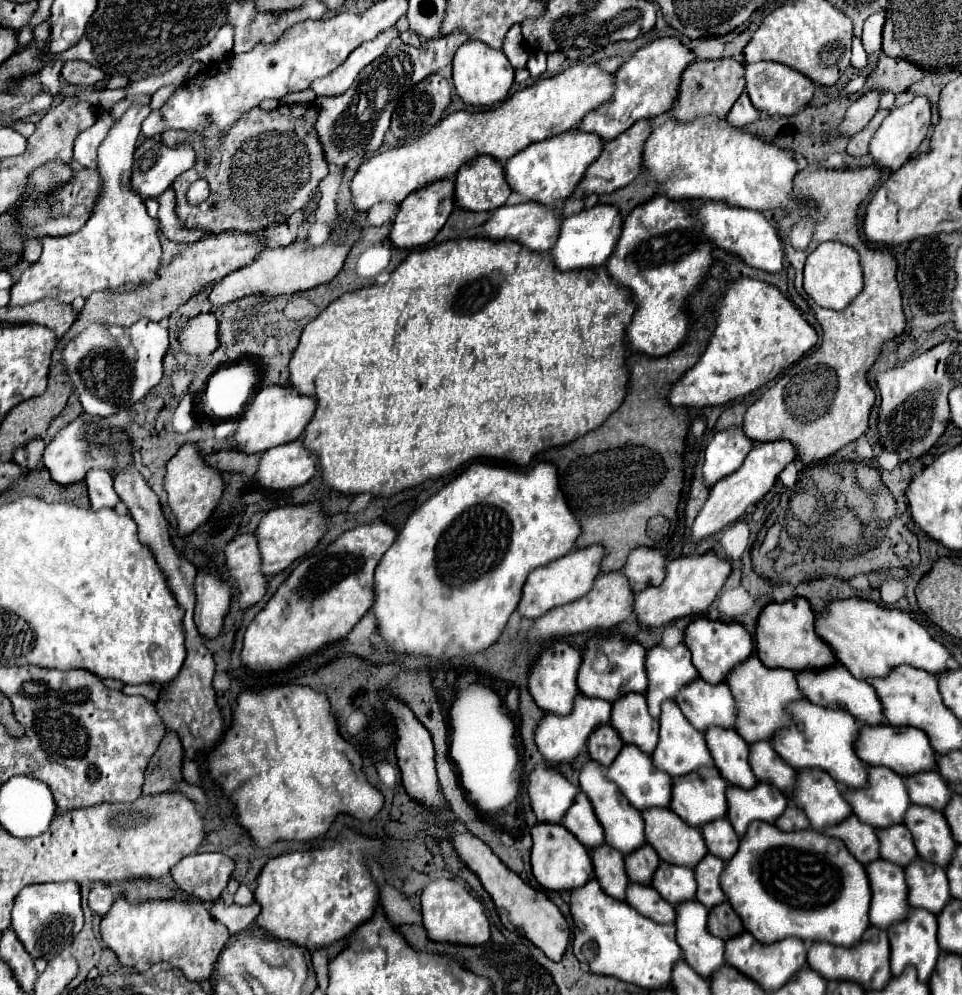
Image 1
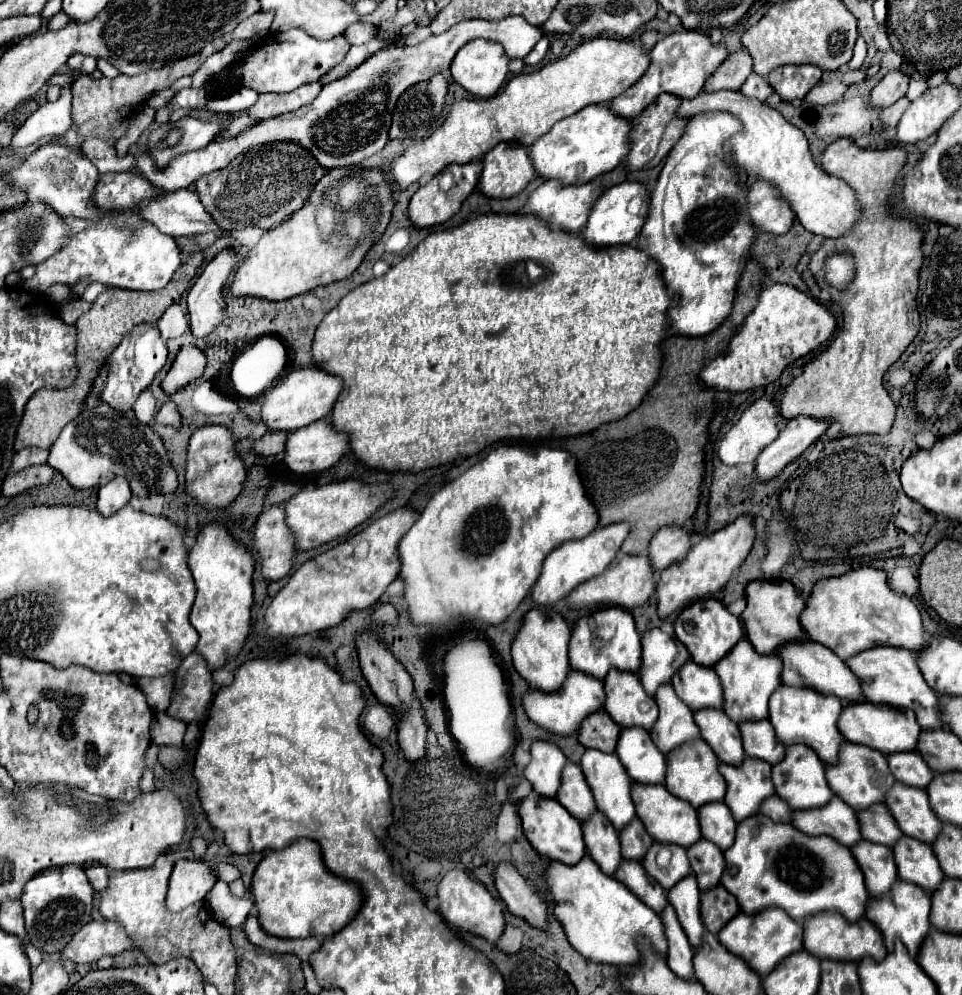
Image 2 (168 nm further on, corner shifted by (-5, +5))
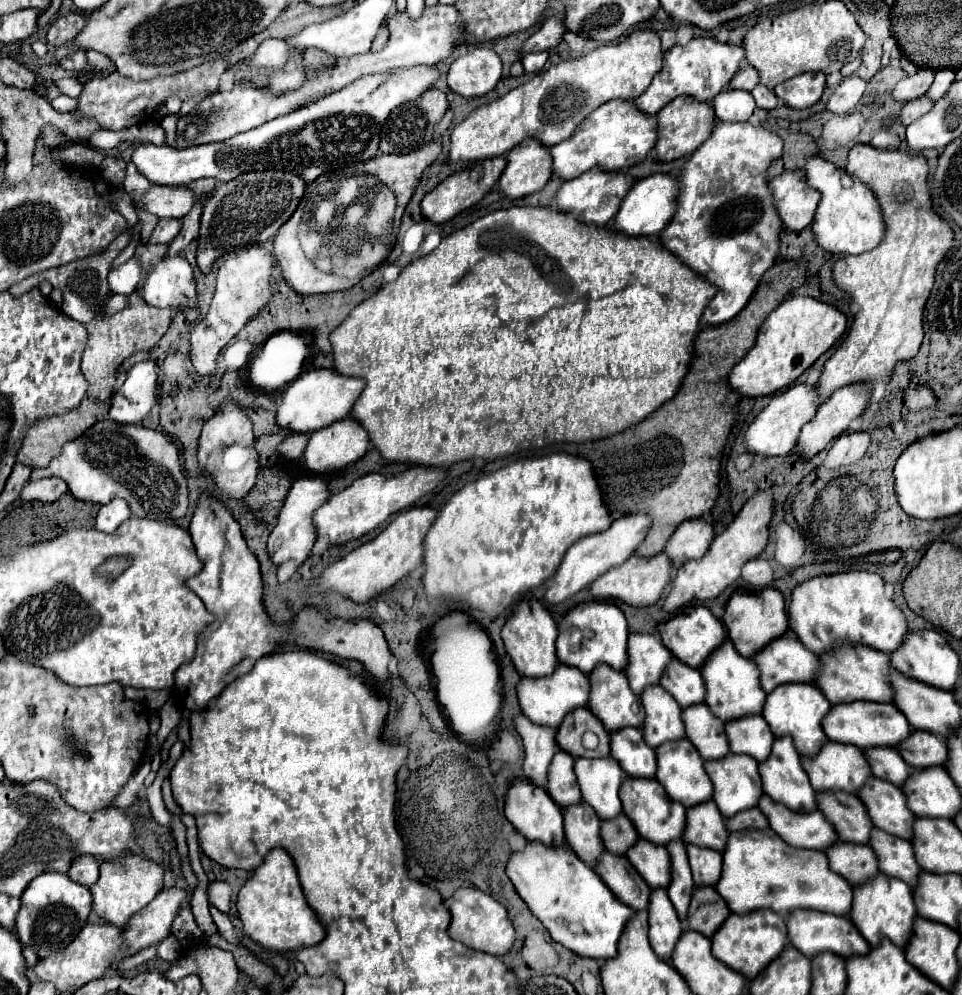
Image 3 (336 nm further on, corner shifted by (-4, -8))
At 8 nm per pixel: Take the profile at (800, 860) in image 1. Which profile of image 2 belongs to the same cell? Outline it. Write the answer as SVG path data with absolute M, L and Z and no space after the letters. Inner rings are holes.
M751 815L751 819L743 819L743 823L737 825L735 843L723 855L725 871L721 877L721 885L727 887L731 895L735 895L741 911L747 915L753 915L773 905L785 909L787 915L797 921L803 921L805 917L819 911L839 911L847 921L857 921L865 915L865 903L869 899L869 893L865 889L863 873L857 867L849 847L837 843L827 835L807 837L789 823L773 823L765 815Z

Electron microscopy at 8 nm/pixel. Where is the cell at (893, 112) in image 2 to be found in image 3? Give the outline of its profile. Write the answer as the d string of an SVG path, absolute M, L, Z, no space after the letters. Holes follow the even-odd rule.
M922 96L922 98L918 98L918 100L912 100L912 102L908 102L908 104L902 108L898 120L900 120L904 126L908 126L908 124L912 124L914 120L918 120L920 116L924 116L932 106L934 106L934 102L932 102L932 100L926 100L926 96Z

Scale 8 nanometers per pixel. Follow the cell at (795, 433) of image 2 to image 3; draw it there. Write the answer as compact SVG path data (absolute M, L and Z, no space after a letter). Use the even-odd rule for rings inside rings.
M840 388L826 400L816 416L804 424L794 450L804 458L814 458L820 450L824 450L834 438L848 430L850 422L856 420L866 408L870 392L862 392L860 388Z

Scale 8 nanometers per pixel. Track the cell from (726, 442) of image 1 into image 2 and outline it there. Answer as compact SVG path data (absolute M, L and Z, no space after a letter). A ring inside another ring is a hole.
M761 397L757 399L743 415L741 419L727 431L727 435L719 443L719 457L725 465L753 465L759 451L763 451L765 445L773 443L779 437L779 431L787 425L783 421L783 415L779 415L779 405L775 397Z

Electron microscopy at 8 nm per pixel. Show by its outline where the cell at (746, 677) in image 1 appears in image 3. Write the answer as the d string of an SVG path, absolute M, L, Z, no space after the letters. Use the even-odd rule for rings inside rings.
M726 640L726 644L722 644L722 648L714 652L714 656L710 656L710 660L706 662L706 668L700 668L700 672L702 672L702 678L706 680L706 706L722 722L762 714L766 692L760 686L758 664L754 660L746 660L744 656L740 656L734 644L730 644L730 640Z

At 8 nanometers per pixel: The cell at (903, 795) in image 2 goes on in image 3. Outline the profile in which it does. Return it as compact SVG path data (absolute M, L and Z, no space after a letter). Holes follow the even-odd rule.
M870 780L866 784L866 792L862 792L862 800L870 816L874 816L874 826L898 836L902 840L912 840L914 834L914 812L908 808L906 796L894 784L886 784L884 780Z

